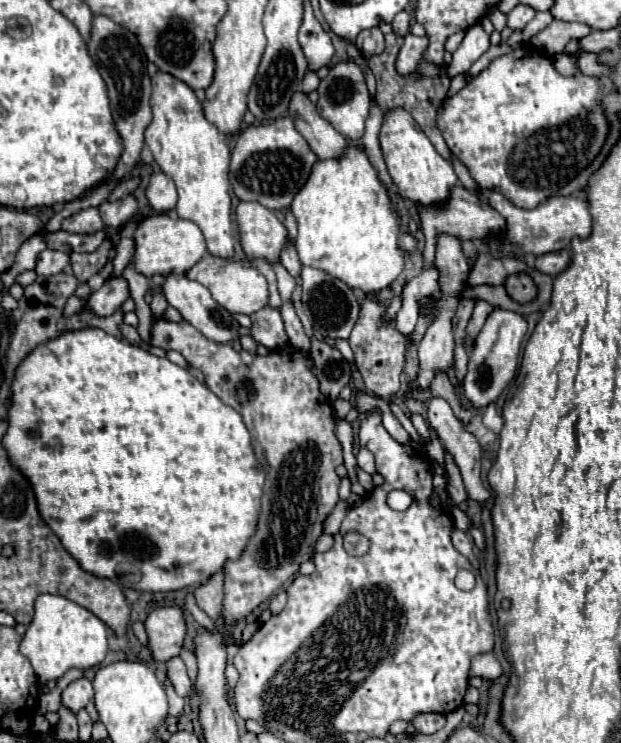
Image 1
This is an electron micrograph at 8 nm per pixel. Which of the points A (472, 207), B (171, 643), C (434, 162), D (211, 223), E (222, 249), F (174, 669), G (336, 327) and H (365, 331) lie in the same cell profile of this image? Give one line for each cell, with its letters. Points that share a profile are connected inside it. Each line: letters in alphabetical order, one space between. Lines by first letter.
A
B
C
D E
F
G
H

